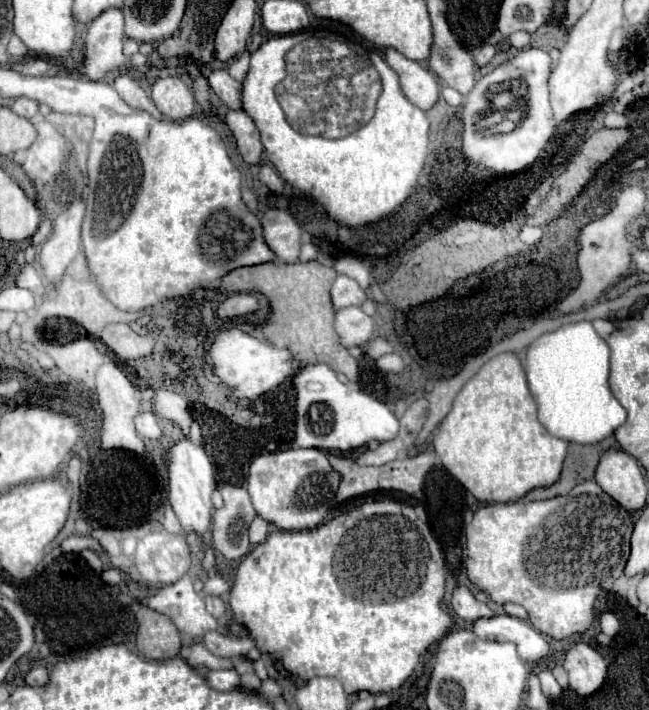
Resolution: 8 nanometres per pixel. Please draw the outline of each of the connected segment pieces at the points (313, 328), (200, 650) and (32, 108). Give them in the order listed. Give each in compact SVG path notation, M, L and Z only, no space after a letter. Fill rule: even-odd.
M266 263L250 269L236 269L226 277L226 291L260 291L268 297L272 305L272 315L260 329L248 325L250 333L256 339L264 339L274 347L286 347L294 359L304 363L326 363L336 373L344 373L352 383L358 383L358 361L350 351L340 343L338 333L334 331L334 305L330 301L330 285L334 283L336 271L324 267L322 263Z
M194 643L190 647L182 647L180 657L190 665L206 665L208 669L234 669L230 659L214 657L202 643Z
M16 97L14 103L12 103L12 109L14 109L14 113L18 113L20 117L30 119L30 117L34 117L34 115L38 113L38 101L28 99L28 97Z

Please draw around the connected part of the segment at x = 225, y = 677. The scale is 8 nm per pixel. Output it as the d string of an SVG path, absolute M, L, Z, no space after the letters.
M208 671L206 683L216 691L230 691L240 683L236 671Z

